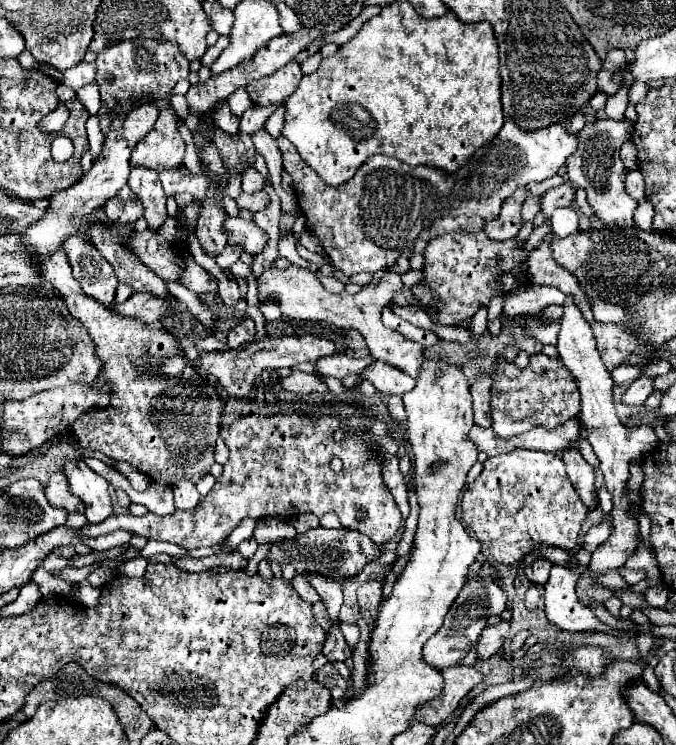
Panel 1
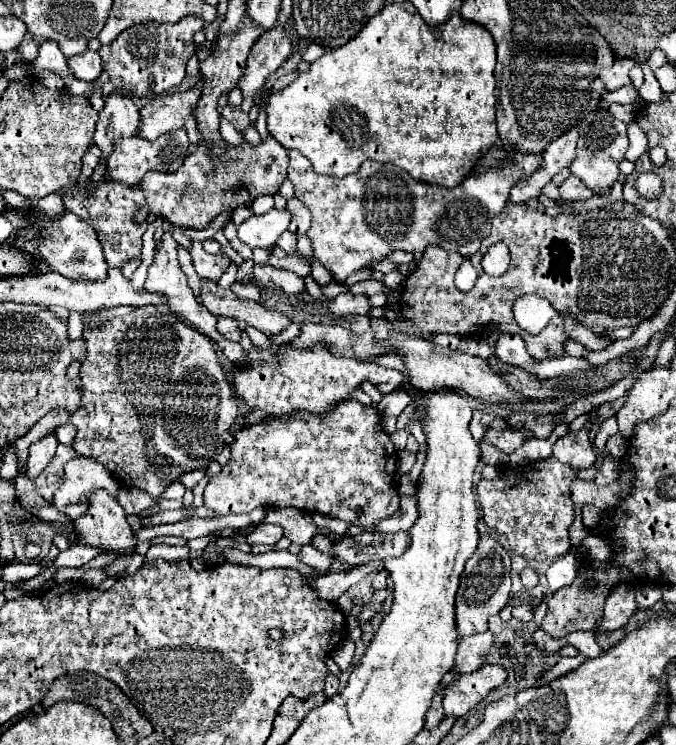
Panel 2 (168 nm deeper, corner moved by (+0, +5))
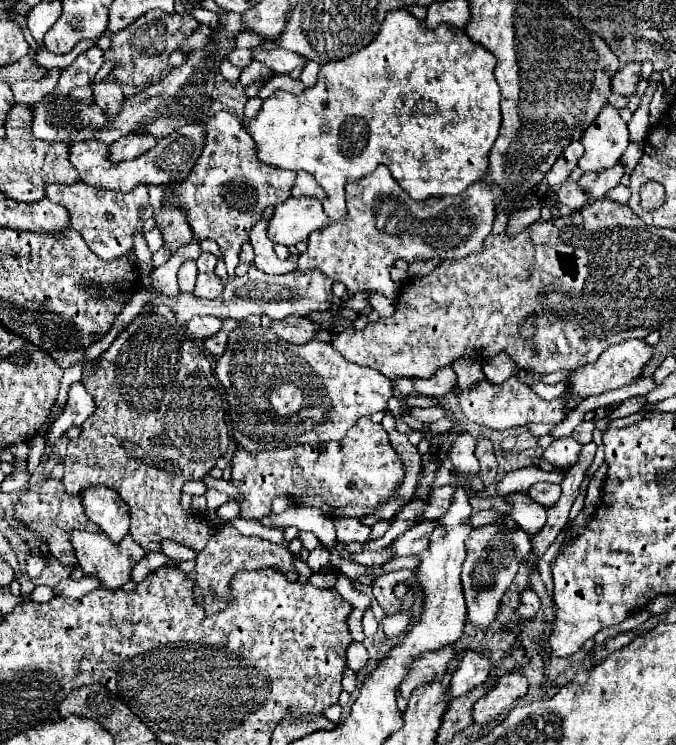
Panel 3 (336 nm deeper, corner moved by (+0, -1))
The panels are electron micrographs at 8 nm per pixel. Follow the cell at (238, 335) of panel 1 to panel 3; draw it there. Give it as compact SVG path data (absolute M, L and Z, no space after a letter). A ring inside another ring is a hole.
M218 331L216 335L212 335L212 337L208 337L208 339L204 341L204 347L206 347L214 357L218 357L218 355L222 355L222 351L226 351L226 343L228 343L228 331Z

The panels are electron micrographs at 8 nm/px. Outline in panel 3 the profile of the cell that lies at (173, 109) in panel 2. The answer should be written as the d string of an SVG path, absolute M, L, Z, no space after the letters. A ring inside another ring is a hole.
M134 133L134 135L124 135L116 143L110 145L110 159L112 161L122 161L122 159L134 159L146 151L150 151L158 139L150 133Z

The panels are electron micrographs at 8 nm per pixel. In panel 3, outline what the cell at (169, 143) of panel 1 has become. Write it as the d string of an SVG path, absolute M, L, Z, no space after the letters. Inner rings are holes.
M184 125L178 131L162 137L158 145L138 159L114 163L110 161L110 147L102 141L90 139L90 143L72 143L70 145L70 163L78 171L80 179L86 185L102 187L102 189L116 189L116 191L132 191L136 185L170 185L180 183L192 171L200 151L204 145L204 125Z

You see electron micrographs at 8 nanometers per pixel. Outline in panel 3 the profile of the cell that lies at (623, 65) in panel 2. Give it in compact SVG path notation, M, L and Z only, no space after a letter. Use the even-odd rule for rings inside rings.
M628 63L624 69L620 69L612 79L612 93L624 95L624 97L632 95L640 79L638 73L640 73L640 63Z

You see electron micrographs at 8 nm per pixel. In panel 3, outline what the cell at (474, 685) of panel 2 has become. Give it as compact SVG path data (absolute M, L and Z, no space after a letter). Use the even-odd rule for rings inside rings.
M520 673L502 675L502 679L498 679L498 683L494 683L494 687L490 687L490 691L486 691L486 695L482 695L482 699L474 703L474 723L484 725L496 719L500 713L508 711L518 697L526 695L526 689L528 681Z

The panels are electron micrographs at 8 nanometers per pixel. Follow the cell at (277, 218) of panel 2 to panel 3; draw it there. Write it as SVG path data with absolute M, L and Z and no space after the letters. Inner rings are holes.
M290 197L274 209L274 215L268 223L274 243L290 247L302 239L308 239L312 231L322 229L328 223L328 217L318 199Z

